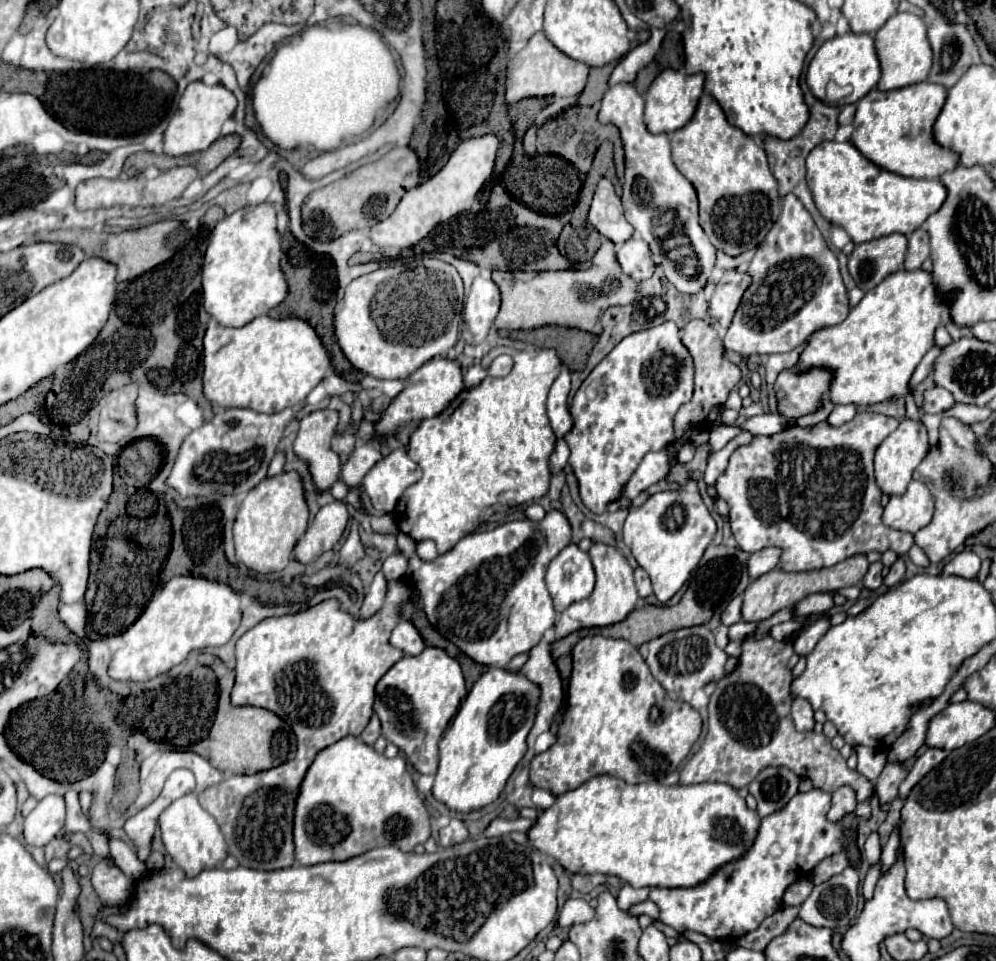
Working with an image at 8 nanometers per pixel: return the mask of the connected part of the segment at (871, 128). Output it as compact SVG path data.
M918 82L890 92L880 92L874 88L856 104L850 142L864 158L882 170L910 178L940 178L944 172L958 166L958 154L938 146L932 138L932 126L944 102L946 88L932 82Z

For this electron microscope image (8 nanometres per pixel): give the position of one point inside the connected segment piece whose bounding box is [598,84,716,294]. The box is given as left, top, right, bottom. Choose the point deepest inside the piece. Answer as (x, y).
(657, 198)

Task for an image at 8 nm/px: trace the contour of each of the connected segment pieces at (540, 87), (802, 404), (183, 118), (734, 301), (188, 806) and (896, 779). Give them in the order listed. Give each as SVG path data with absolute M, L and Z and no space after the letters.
M542 32L534 34L528 44L508 62L506 68L506 102L514 104L532 96L578 96L588 80L590 68L584 62L562 54Z
M792 368L780 372L774 382L778 412L792 420L814 412L830 386L830 378L830 370L822 368L812 368L804 374L796 374Z
M202 82L188 84L178 100L178 110L168 122L168 128L164 132L164 154L182 156L206 150L214 140L220 138L222 124L234 114L234 110L236 110L236 98L228 88L220 84L206 86Z
M740 270L726 272L716 284L716 290L710 298L710 316L722 328L730 326L732 316L740 304L740 298L748 286L750 286L750 276Z
M188 792L186 796L178 798L176 802L172 802L170 808L160 814L160 832L166 852L174 858L178 868L188 874L188 878L200 874L202 870L220 866L228 856L228 846L218 822L200 806L198 796L194 792Z
M886 764L884 766L884 770L878 776L878 782L874 786L882 804L892 802L898 796L898 786L904 778L906 778L906 770L902 768L902 764Z

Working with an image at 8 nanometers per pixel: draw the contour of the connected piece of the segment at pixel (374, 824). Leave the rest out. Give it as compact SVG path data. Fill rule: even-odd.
M346 736L316 756L304 776L294 810L294 844L298 864L314 866L322 862L344 862L378 846L398 846L404 852L412 852L416 844L424 844L428 838L430 816L424 802L418 798L402 756L386 758L356 736Z

